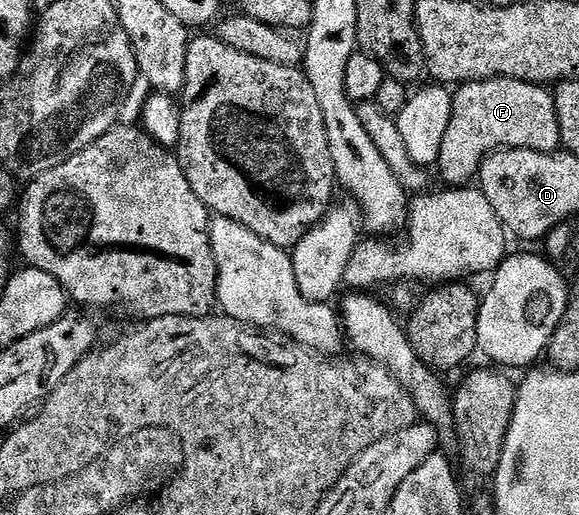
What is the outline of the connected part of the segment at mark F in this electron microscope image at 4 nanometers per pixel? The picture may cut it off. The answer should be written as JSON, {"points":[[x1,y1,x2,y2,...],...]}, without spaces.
{"points":[[482,79,479,83,464,83,453,92,452,121,448,121,448,133,444,133,444,145,436,171,442,174,447,188,465,188,475,182,482,162,493,151,548,151,559,150,562,138,560,125,556,117,554,96,545,86,536,83,525,83,519,79]]}

